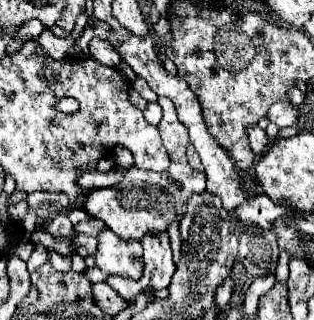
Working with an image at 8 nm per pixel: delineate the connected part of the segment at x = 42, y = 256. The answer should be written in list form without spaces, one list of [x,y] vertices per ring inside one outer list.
[[[38,244],[38,246],[34,248],[30,260],[28,260],[28,270],[34,272],[34,270],[36,270],[40,264],[44,264],[44,262],[48,262],[48,252],[46,252],[46,248],[44,248],[42,244]]]

